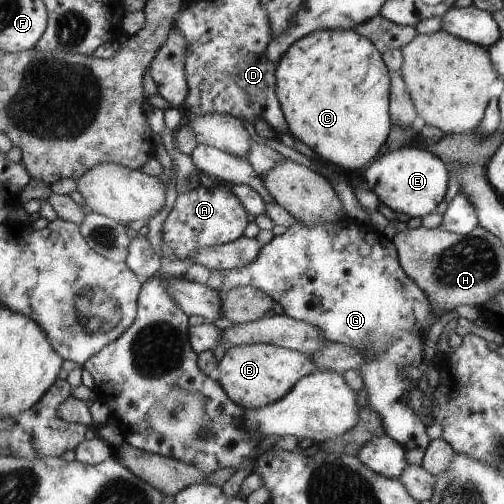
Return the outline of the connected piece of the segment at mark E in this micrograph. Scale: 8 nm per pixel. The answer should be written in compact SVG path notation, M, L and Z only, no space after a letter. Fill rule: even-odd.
M401 147L385 152L377 158L362 177L368 187L379 196L379 199L397 214L405 214L410 218L423 218L434 212L443 202L451 175L450 167L432 152L418 147Z

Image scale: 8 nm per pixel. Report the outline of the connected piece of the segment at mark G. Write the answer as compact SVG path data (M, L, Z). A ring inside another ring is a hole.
M349 218L337 220L333 224L321 222L319 226L307 226L305 222L299 222L291 226L285 234L275 236L261 250L259 258L244 268L210 270L207 266L192 264L188 265L184 276L190 282L203 284L217 291L246 285L263 290L281 305L285 315L321 328L329 343L345 344L361 350L365 360L359 368L359 374L367 392L369 406L381 416L385 435L405 448L408 463L421 465L424 462L426 451L432 442L428 434L429 426L425 426L415 410L409 406L406 394L416 387L416 380L408 379L403 372L405 367L423 364L427 333L430 326L443 314L437 314L437 310L433 310L429 294L404 270L393 239L370 224L362 224Z

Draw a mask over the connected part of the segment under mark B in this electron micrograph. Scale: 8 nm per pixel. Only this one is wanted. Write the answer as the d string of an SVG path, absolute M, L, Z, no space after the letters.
M266 343L230 347L220 360L218 379L229 398L244 409L263 408L284 398L301 378L319 371L317 364L297 350Z

